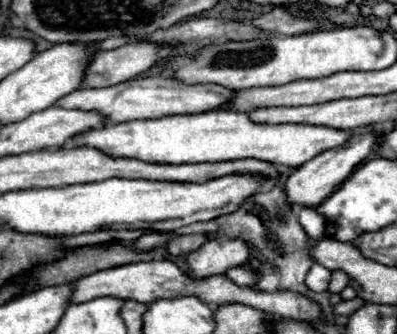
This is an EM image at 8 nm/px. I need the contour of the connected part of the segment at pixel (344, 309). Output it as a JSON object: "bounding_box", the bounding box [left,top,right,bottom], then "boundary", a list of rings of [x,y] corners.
{"bounding_box":[333,297,365,315],"boundary":[[[357,297],[357,299],[351,299],[351,301],[341,301],[341,303],[335,305],[333,313],[335,313],[335,315],[351,315],[351,313],[353,313],[355,309],[359,309],[363,303],[365,303],[365,301],[361,301],[359,297]]]}

